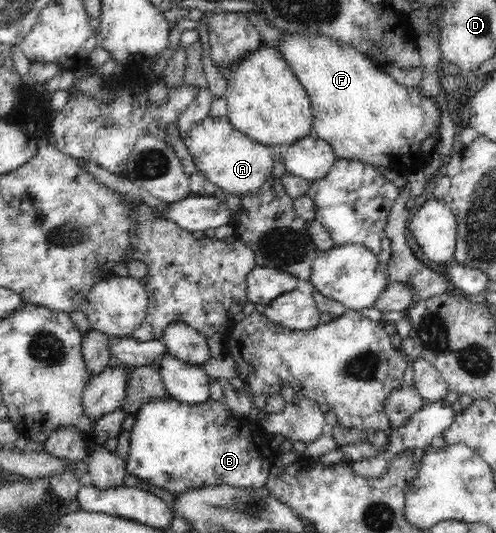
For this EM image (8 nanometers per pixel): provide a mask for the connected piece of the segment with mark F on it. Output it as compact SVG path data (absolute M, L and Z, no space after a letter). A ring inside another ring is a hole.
M291 32L281 34L283 38L277 42L276 48L310 96L313 133L332 146L337 158L357 159L376 168L388 168L402 175L419 170L423 166L424 156L419 145L433 133L437 133L439 140L442 110L436 104L435 96L423 96L423 90L420 90L419 86L397 84L383 68L349 44L340 44L327 36L306 36Z

